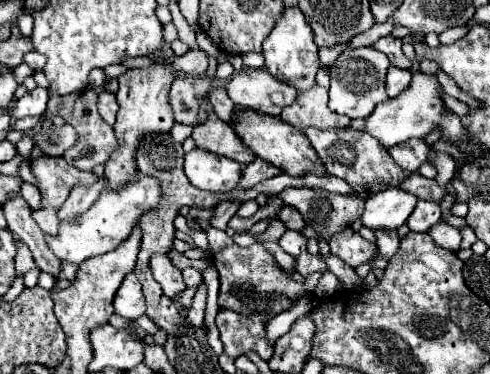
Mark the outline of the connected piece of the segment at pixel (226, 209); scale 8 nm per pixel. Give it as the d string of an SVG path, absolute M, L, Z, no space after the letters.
M223 201L223 203L219 203L219 207L215 207L213 217L209 219L211 227L227 229L227 223L229 223L229 219L235 215L237 209L239 209L239 203L231 203L231 201Z

